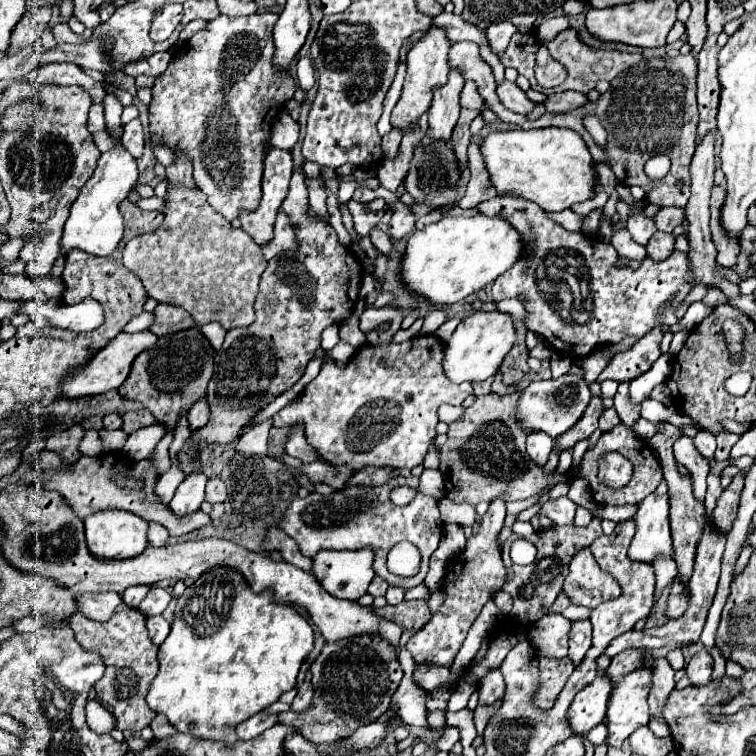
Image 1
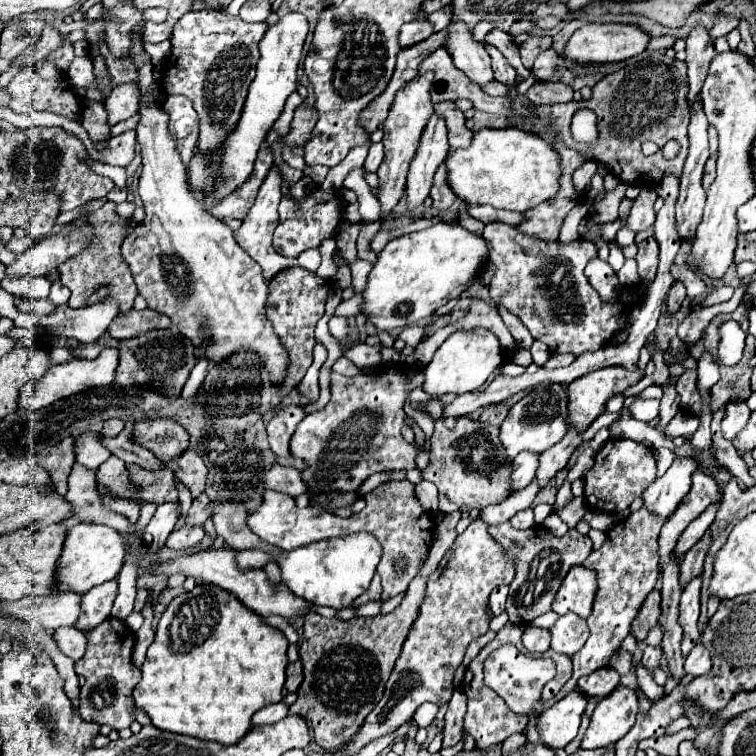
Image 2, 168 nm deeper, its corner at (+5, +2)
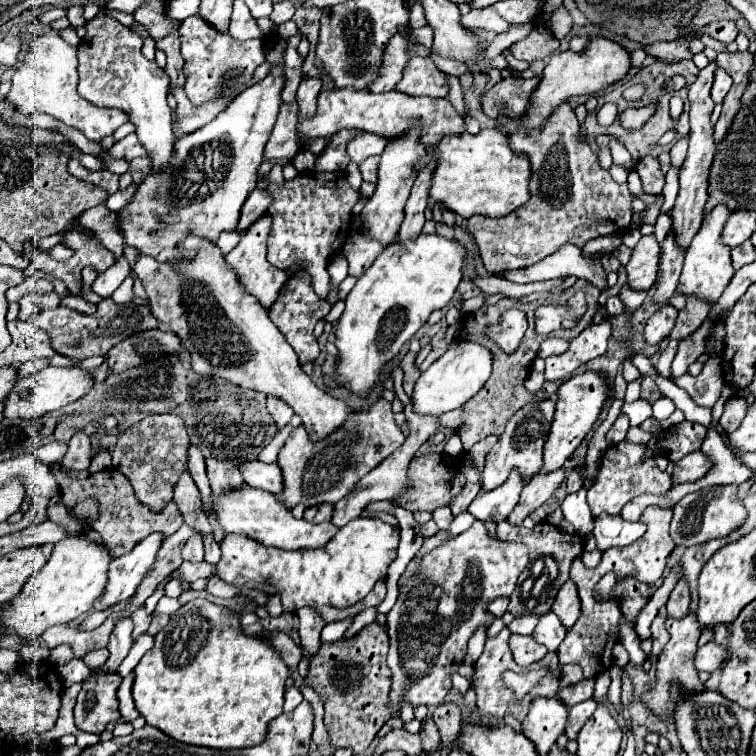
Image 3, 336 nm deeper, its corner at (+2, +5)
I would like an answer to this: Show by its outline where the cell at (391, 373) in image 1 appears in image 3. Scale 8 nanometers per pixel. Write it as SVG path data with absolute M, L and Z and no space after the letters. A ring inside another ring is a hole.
M386 399L376 401L368 411L354 413L350 411L348 423L336 429L332 435L320 443L312 443L306 429L296 427L286 439L282 451L278 453L278 467L284 475L284 491L280 501L292 509L298 503L304 507L314 507L320 503L336 503L352 491L352 487L380 465L388 455L392 455L404 443L400 427L394 423L392 405Z

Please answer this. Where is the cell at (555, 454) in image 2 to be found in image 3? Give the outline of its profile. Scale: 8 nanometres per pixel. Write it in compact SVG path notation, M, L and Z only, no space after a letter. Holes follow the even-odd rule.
M558 469L554 473L542 473L542 475L534 475L526 485L524 491L520 493L520 503L512 509L512 515L508 517L508 523L522 525L522 521L536 511L540 505L544 505L552 495L554 489L558 489L564 481L564 469Z

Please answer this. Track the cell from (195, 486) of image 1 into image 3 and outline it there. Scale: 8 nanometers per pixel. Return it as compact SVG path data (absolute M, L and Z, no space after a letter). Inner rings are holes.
M152 533L140 541L130 553L118 557L108 567L108 583L104 595L100 597L102 609L110 609L120 601L126 601L134 595L138 583L144 579L146 571L154 563L154 557L162 545L162 535Z

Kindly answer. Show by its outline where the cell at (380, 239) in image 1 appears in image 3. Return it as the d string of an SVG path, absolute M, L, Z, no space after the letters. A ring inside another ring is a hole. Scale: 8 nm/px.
M358 131L358 133L354 133L354 137L348 139L346 151L348 151L348 155L350 155L350 159L354 163L362 163L370 155L382 155L386 143L388 141L378 137L378 135L370 135L370 133Z

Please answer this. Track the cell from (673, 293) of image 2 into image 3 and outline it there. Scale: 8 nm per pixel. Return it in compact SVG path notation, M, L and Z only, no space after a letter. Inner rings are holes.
M672 305L660 307L646 323L644 327L644 339L648 345L658 345L662 339L666 339L674 327L678 311Z

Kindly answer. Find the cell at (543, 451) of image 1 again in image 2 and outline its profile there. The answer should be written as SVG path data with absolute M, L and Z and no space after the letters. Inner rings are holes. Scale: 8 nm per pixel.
M529 452L517 454L517 458L513 460L513 474L511 474L511 490L513 492L525 488L535 478L537 456L539 454L529 454Z

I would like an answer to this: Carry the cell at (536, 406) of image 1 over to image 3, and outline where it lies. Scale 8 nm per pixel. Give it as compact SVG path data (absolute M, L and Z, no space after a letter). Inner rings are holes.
M540 399L538 405L530 403L530 405L522 407L508 421L498 443L486 455L486 465L484 465L484 471L482 471L482 489L484 491L492 491L492 489L500 487L508 479L512 469L518 469L520 477L524 481L532 479L532 475L536 475L542 469L542 445L544 445L548 431L550 431L550 423L552 423L552 417L554 417L554 405L556 403L550 401L550 399Z

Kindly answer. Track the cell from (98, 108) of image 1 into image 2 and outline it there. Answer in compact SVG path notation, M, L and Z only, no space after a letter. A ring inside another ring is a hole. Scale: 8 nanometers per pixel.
M76 56L67 71L67 77L75 88L87 88L94 80L93 62L86 57Z

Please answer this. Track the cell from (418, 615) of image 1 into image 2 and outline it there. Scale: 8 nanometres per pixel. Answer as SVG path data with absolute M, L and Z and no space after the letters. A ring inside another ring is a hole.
M461 512L447 514L435 528L433 546L427 562L421 572L409 584L409 590L403 602L391 614L377 616L355 616L351 620L323 618L319 614L307 614L305 618L305 638L299 646L299 658L303 662L305 680L299 686L297 700L289 706L289 714L297 714L307 718L313 726L313 736L317 746L323 750L335 750L343 742L347 742L373 710L373 706L381 700L385 690L385 682L393 672L395 660L399 658L401 646L409 634L409 628L417 620L419 606L425 598L425 586L429 574L437 568L443 554L455 542L457 532L455 526L461 520Z

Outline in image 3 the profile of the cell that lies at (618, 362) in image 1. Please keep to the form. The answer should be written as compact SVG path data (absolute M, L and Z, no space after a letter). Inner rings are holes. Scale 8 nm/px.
M584 371L568 381L564 381L558 389L558 401L556 401L556 413L554 421L548 433L548 439L544 443L544 467L542 473L552 473L560 469L574 453L574 449L582 443L584 435L592 429L592 425L598 421L598 415L608 399L608 383L600 373Z

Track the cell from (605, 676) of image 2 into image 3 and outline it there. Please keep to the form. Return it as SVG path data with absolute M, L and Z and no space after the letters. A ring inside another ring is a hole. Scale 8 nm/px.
M584 679L580 681L578 685L572 685L572 687L562 687L558 691L558 699L566 705L566 707L572 707L576 703L582 703L586 699L592 699L592 693L594 693L594 679Z

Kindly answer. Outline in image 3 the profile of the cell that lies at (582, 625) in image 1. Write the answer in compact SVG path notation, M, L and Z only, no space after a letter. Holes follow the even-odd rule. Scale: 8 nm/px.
M550 611L548 615L542 615L536 629L534 629L534 635L532 635L538 643L546 645L548 651L556 651L558 645L564 641L566 637L566 629L562 627L560 619L556 619L556 615Z

